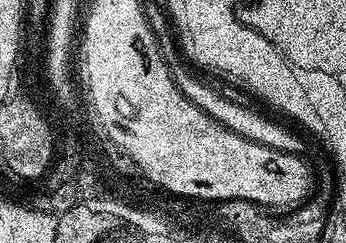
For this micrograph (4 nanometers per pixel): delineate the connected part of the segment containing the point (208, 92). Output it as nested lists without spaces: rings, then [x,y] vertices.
[[[163,32],[157,34],[157,47],[167,64],[167,72],[171,72],[171,80],[175,80],[175,88],[179,88],[179,92],[183,92],[183,96],[187,96],[187,100],[191,100],[191,104],[195,104],[203,112],[207,112],[207,116],[211,116],[216,122],[223,124],[228,130],[247,140],[270,146],[276,150],[285,150],[288,154],[300,155],[302,153],[300,140],[287,127],[280,126],[276,122],[276,120],[278,121],[276,117],[268,118],[267,115],[260,114],[259,111],[252,110],[251,107],[244,106],[243,103],[236,102],[235,99],[228,98],[225,94],[220,94],[215,87],[208,86],[204,82],[204,80],[206,81],[204,77],[196,78],[185,67],[186,59],[183,57],[174,35],[169,34],[163,34]]]

